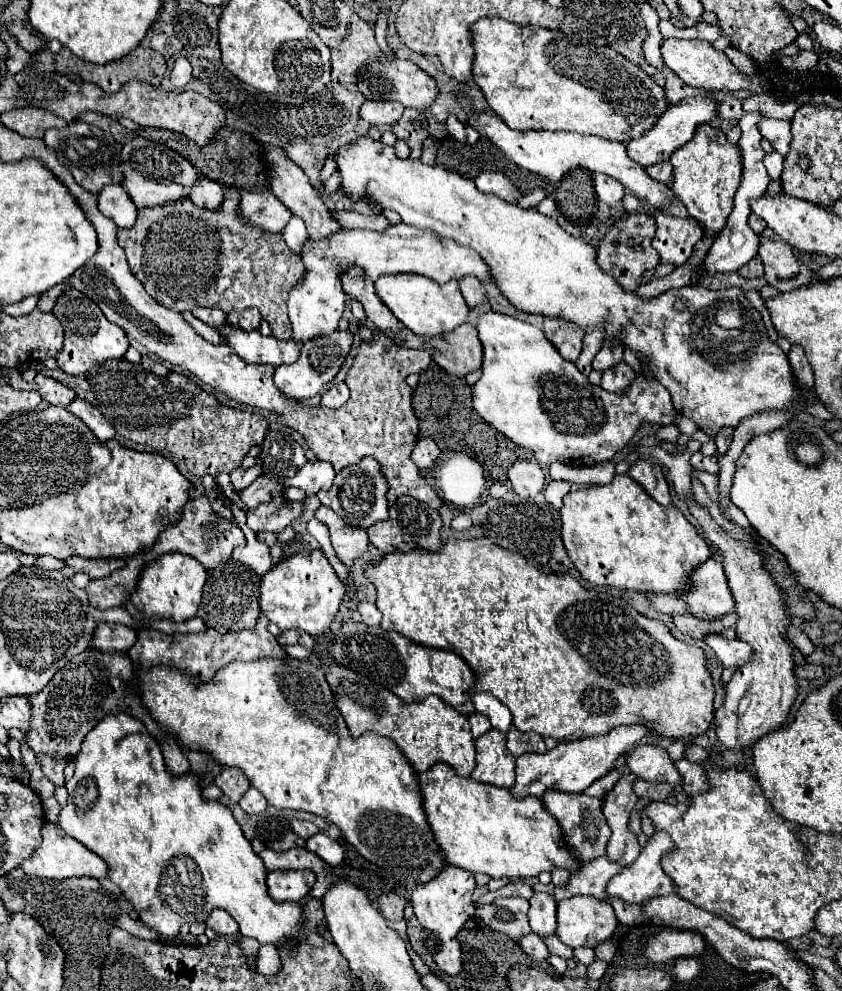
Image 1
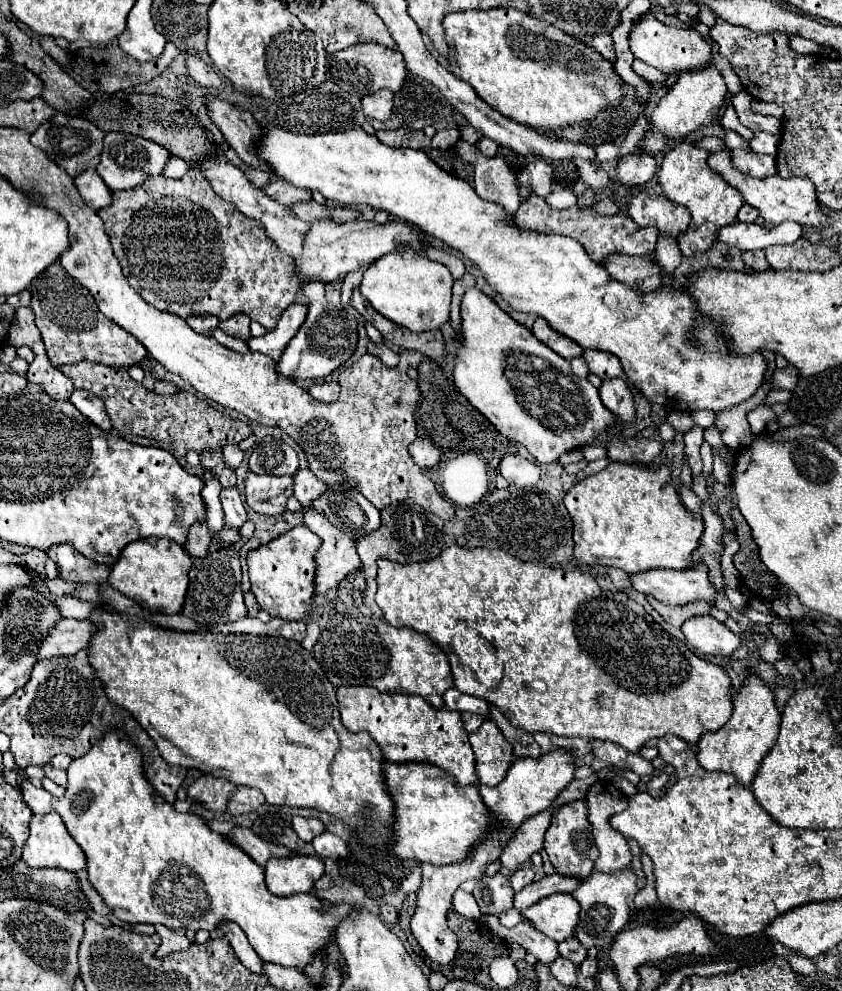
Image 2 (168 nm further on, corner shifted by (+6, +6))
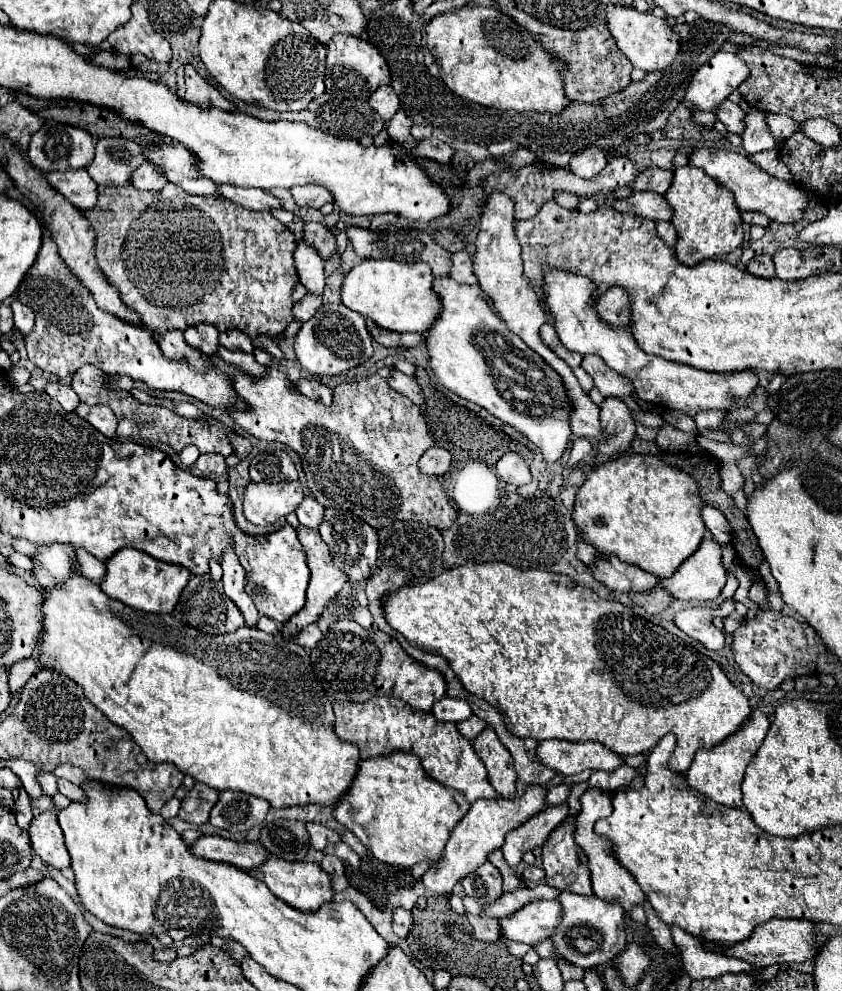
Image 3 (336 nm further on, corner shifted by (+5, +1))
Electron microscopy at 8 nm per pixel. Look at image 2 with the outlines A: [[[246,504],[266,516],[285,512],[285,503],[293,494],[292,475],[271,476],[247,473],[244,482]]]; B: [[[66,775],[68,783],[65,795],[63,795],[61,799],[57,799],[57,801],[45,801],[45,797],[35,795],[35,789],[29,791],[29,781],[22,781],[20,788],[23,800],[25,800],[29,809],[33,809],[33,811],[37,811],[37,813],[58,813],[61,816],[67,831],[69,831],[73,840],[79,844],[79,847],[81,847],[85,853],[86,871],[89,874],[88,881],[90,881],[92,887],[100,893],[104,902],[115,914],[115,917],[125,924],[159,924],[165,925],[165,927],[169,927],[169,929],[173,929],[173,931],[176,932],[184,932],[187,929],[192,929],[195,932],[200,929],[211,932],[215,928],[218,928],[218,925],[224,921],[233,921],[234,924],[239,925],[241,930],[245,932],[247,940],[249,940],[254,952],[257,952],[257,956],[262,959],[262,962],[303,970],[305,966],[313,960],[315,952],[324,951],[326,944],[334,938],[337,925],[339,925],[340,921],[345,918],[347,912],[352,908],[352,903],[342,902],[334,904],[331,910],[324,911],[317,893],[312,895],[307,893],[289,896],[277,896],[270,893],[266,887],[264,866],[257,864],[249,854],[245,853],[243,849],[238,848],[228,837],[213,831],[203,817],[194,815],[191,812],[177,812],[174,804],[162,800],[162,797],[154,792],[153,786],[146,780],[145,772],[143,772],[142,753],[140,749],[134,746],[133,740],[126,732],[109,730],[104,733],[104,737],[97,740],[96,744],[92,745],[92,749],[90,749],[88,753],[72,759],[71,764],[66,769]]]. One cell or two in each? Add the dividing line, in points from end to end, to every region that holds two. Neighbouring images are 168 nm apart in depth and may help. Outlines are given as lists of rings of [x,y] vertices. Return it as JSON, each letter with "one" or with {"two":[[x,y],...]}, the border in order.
{"A":"one","B":"one"}

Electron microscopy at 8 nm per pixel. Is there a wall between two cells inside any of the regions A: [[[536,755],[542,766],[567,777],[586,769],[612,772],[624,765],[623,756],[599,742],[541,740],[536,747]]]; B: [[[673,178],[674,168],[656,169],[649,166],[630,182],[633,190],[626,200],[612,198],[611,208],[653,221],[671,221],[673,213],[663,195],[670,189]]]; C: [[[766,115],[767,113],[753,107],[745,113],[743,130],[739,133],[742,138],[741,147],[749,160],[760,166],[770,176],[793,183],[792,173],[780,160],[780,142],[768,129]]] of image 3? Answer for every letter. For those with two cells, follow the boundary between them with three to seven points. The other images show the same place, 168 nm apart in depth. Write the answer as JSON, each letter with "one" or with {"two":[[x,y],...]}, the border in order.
{"A":"one","B":{"two":[[633,190],[652,190],[662,195]]},"C":{"two":[[778,151],[766,150],[748,156]]}}

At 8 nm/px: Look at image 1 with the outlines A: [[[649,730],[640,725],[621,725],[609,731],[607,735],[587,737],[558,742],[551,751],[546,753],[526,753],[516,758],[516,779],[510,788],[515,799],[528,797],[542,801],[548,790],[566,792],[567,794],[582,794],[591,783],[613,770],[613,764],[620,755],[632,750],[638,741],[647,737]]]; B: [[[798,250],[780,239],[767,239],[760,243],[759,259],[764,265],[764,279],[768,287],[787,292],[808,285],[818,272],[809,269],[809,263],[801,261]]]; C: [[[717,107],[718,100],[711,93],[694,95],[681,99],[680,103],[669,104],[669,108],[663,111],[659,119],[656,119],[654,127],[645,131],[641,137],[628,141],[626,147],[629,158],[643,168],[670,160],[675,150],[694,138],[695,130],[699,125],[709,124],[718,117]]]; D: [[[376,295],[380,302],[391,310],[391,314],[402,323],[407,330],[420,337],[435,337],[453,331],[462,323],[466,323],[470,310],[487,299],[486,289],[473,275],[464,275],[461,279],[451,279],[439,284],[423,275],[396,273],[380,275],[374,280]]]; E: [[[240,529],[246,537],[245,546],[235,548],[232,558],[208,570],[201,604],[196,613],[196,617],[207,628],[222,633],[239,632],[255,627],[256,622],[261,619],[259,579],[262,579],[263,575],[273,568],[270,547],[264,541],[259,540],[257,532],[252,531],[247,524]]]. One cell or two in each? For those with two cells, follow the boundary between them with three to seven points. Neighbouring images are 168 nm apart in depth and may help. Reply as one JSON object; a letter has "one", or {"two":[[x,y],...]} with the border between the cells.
{"A":"one","B":"one","C":"one","D":{"two":[[458,280],[462,297],[470,309]]},"E":{"two":[[231,558],[242,560],[252,568],[259,578]]}}

